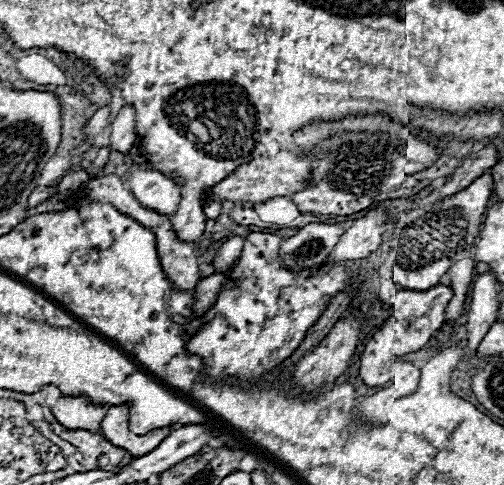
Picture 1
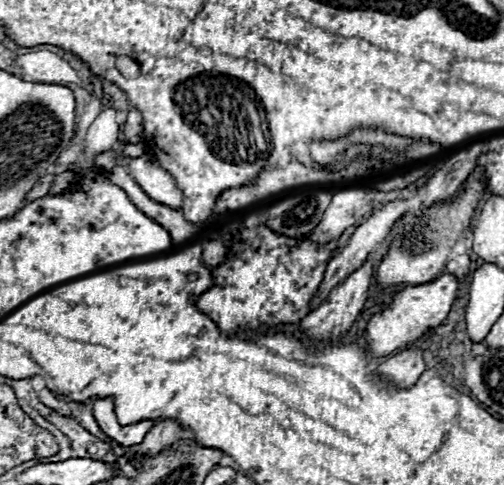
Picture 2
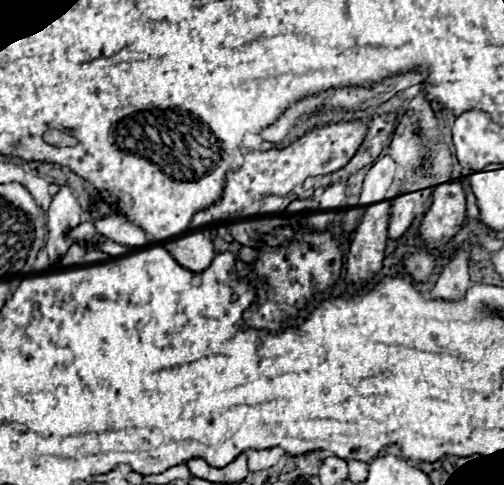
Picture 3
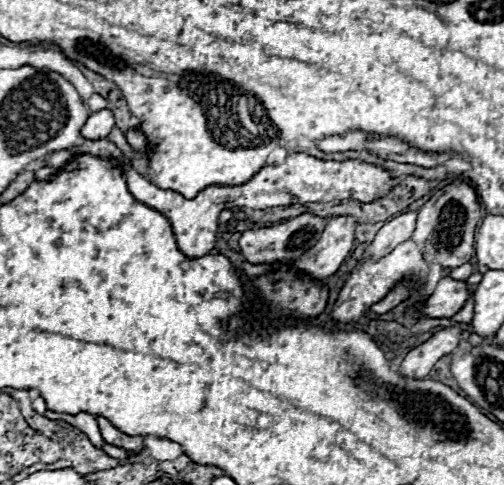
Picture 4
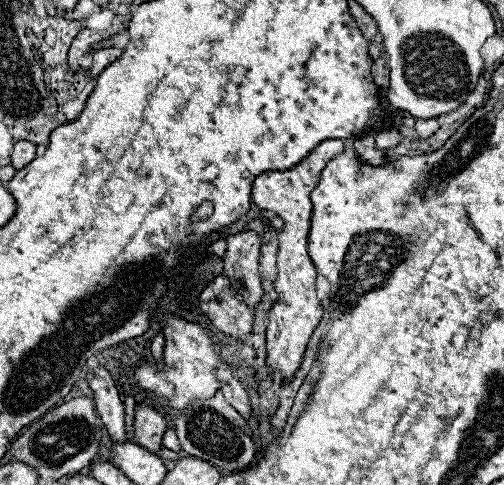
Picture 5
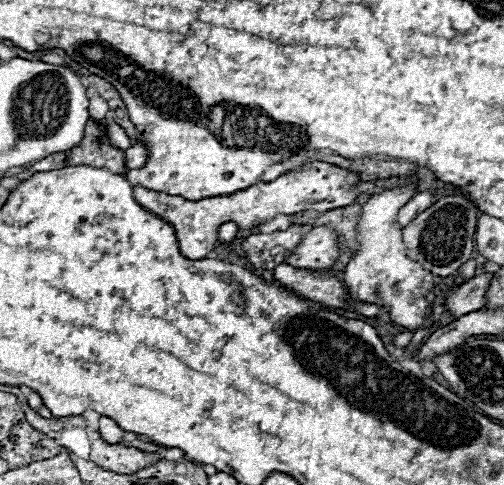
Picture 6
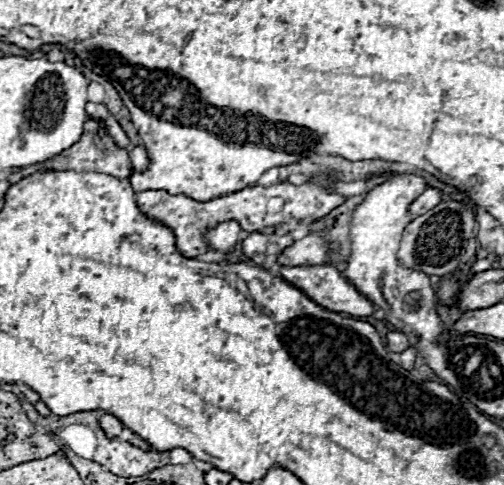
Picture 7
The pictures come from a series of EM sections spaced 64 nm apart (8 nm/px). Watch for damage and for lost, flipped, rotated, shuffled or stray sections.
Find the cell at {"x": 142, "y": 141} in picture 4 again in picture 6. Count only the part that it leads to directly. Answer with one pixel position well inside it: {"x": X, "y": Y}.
{"x": 136, "y": 157}

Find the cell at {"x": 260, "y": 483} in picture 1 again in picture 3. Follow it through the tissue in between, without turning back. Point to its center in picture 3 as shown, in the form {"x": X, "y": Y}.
{"x": 358, "y": 471}

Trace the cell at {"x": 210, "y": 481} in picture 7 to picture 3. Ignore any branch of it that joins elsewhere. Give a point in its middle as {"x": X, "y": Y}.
{"x": 333, "y": 471}

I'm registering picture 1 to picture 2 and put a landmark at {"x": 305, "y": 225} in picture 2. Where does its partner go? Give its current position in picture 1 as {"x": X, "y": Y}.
{"x": 309, "y": 261}

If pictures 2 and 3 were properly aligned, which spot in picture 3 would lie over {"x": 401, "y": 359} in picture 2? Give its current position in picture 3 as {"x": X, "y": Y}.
{"x": 442, "y": 285}

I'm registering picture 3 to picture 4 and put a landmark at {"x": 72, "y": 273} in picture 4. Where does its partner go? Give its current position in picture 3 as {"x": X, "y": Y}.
{"x": 100, "y": 337}

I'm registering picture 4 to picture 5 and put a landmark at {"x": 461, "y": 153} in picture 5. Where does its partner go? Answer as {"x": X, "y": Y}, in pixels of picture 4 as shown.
{"x": 113, "y": 63}

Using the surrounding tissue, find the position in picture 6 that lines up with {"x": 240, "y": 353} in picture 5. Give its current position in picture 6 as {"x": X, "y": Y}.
{"x": 362, "y": 227}

